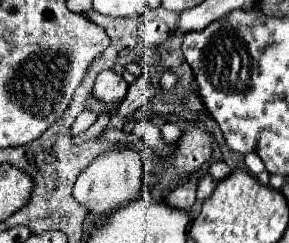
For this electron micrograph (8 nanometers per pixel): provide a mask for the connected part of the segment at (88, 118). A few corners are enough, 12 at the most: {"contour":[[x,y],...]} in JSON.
{"contour":[[82,112],[70,128],[73,136],[86,131],[98,118]]}

